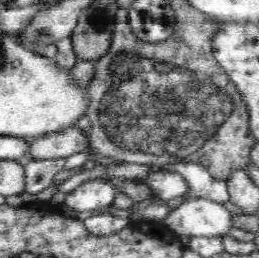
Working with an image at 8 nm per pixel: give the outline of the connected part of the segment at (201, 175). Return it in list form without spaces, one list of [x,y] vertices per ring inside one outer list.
[[[178,160],[174,164],[160,165],[153,169],[155,174],[166,174],[172,171],[182,175],[189,189],[184,194],[185,199],[206,198],[222,204],[229,201],[229,190],[226,181],[214,180],[208,167],[200,161]]]

